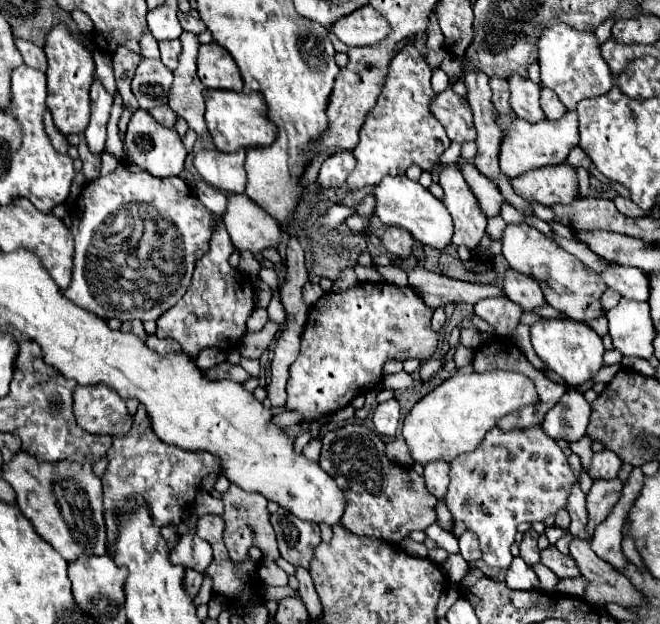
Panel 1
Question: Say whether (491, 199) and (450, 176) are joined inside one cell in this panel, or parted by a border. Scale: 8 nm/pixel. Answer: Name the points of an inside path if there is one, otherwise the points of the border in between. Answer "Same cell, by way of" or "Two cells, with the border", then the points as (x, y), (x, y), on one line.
Two cells, with the border (455, 165), (460, 167), (465, 181), (469, 184), (469, 189), (477, 198), (481, 213), (488, 218)

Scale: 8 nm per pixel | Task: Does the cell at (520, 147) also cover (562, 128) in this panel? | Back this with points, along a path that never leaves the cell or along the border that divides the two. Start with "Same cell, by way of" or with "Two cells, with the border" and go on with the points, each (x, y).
Same cell, by way of (528, 151)

